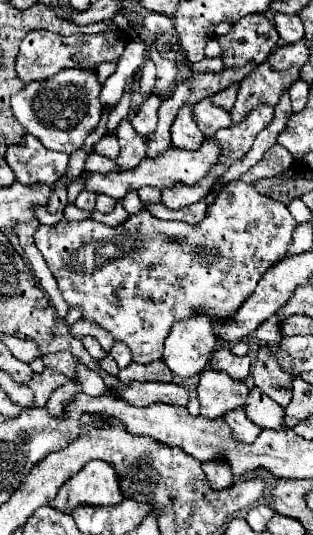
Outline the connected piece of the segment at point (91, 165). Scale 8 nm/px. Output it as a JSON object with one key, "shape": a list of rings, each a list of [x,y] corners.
{"shape":[[[92,151],[92,153],[86,157],[84,169],[86,169],[86,171],[96,171],[96,173],[110,173],[110,171],[116,169],[116,165],[114,165],[112,159],[108,159],[108,157],[98,155],[98,153]]]}

